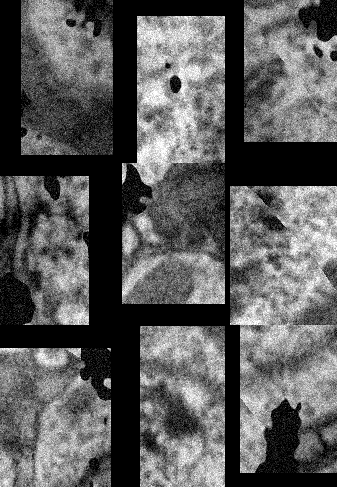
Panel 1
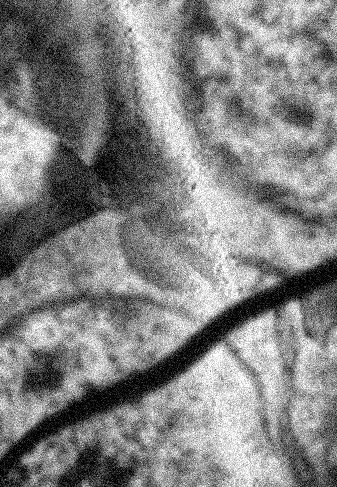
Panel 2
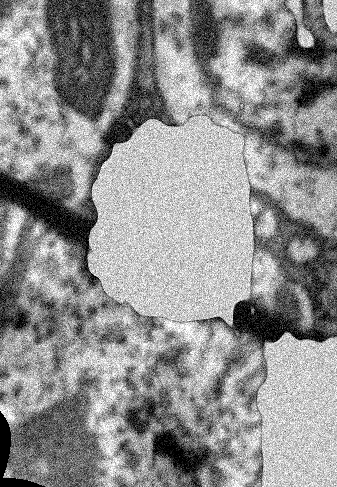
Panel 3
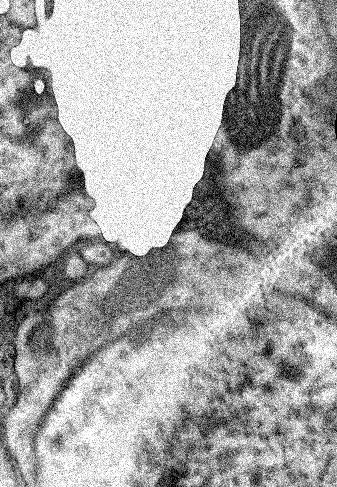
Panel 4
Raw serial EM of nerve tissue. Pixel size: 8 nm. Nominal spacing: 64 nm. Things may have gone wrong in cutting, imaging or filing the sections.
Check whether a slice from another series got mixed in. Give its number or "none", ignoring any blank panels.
none

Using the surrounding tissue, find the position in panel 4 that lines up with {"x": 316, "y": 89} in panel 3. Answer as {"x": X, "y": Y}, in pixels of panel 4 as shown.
{"x": 26, "y": 139}

